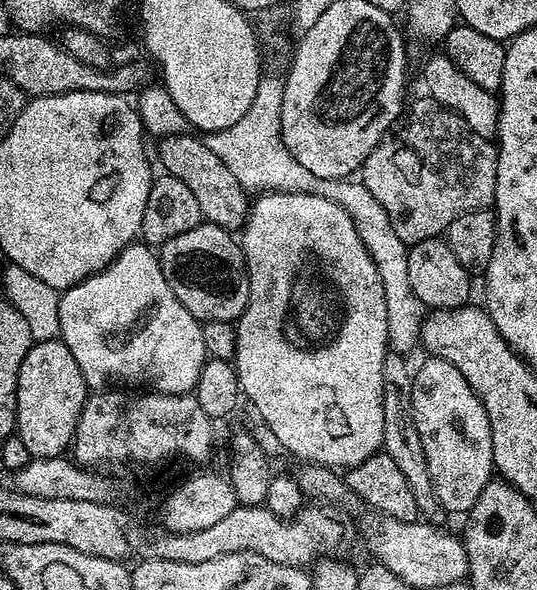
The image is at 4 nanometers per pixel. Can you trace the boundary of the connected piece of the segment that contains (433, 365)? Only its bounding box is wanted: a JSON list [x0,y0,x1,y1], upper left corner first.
[412,357,493,513]

